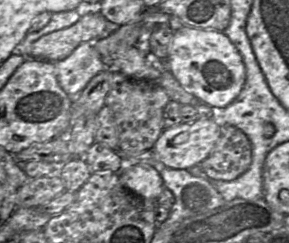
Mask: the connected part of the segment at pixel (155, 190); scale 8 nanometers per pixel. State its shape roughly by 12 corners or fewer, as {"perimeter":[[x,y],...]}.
{"perimeter":[[125,165],[124,188],[156,201],[164,188],[158,169]]}

